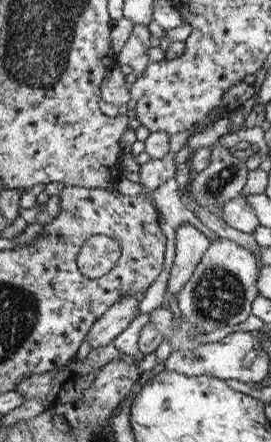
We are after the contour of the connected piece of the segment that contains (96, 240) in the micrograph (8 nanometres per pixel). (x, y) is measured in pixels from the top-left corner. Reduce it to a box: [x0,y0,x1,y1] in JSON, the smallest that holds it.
[75,234,122,278]

